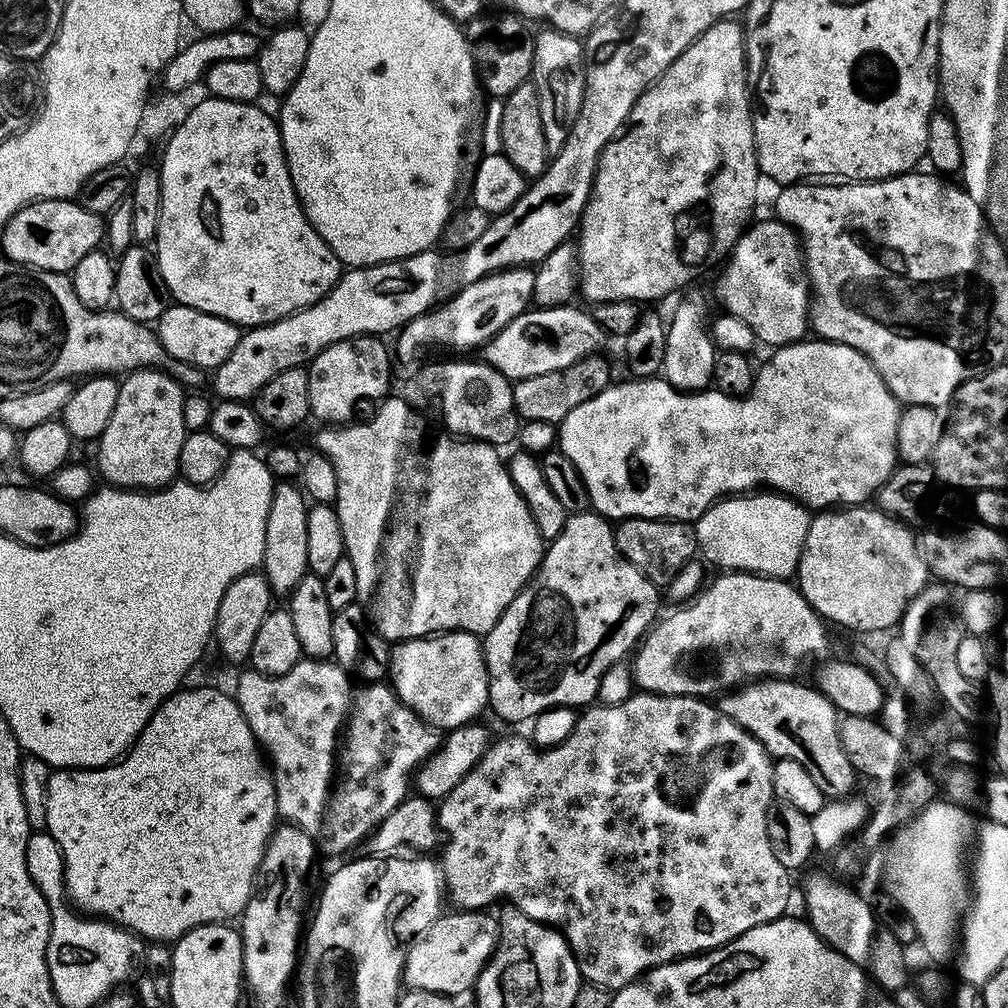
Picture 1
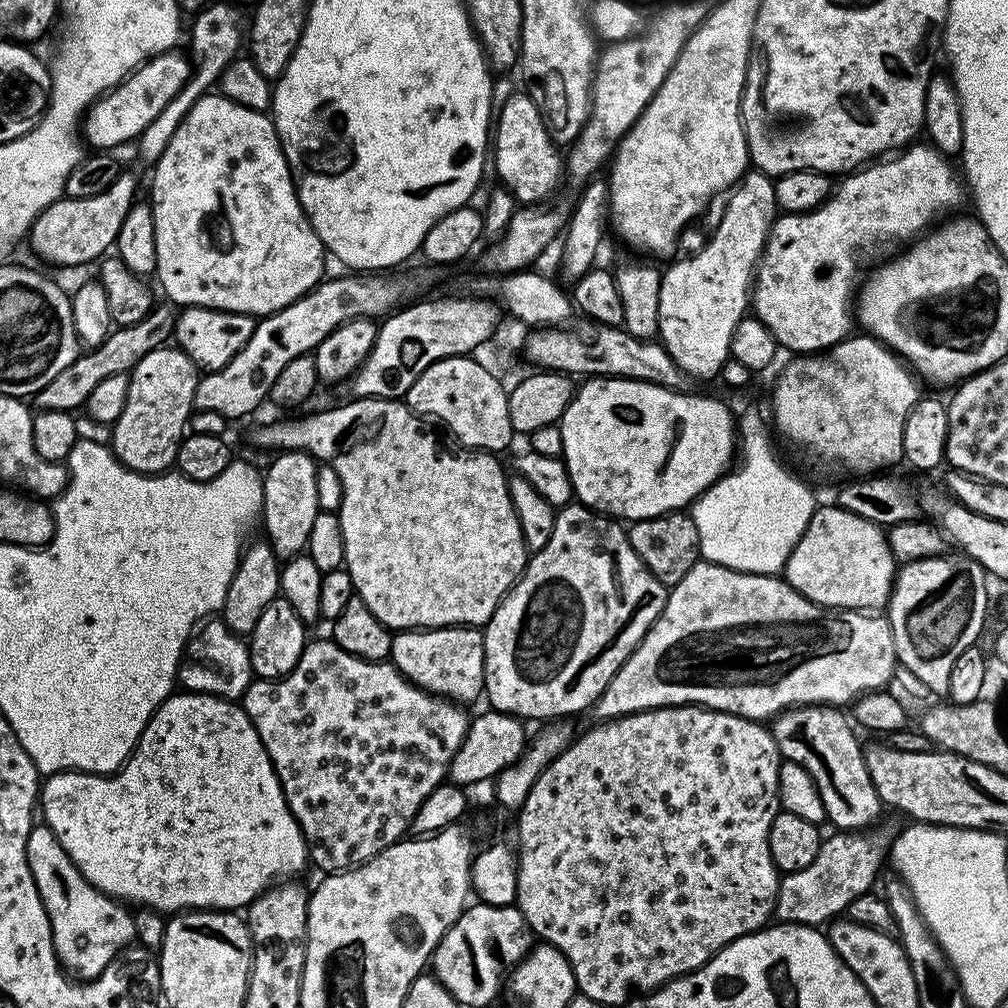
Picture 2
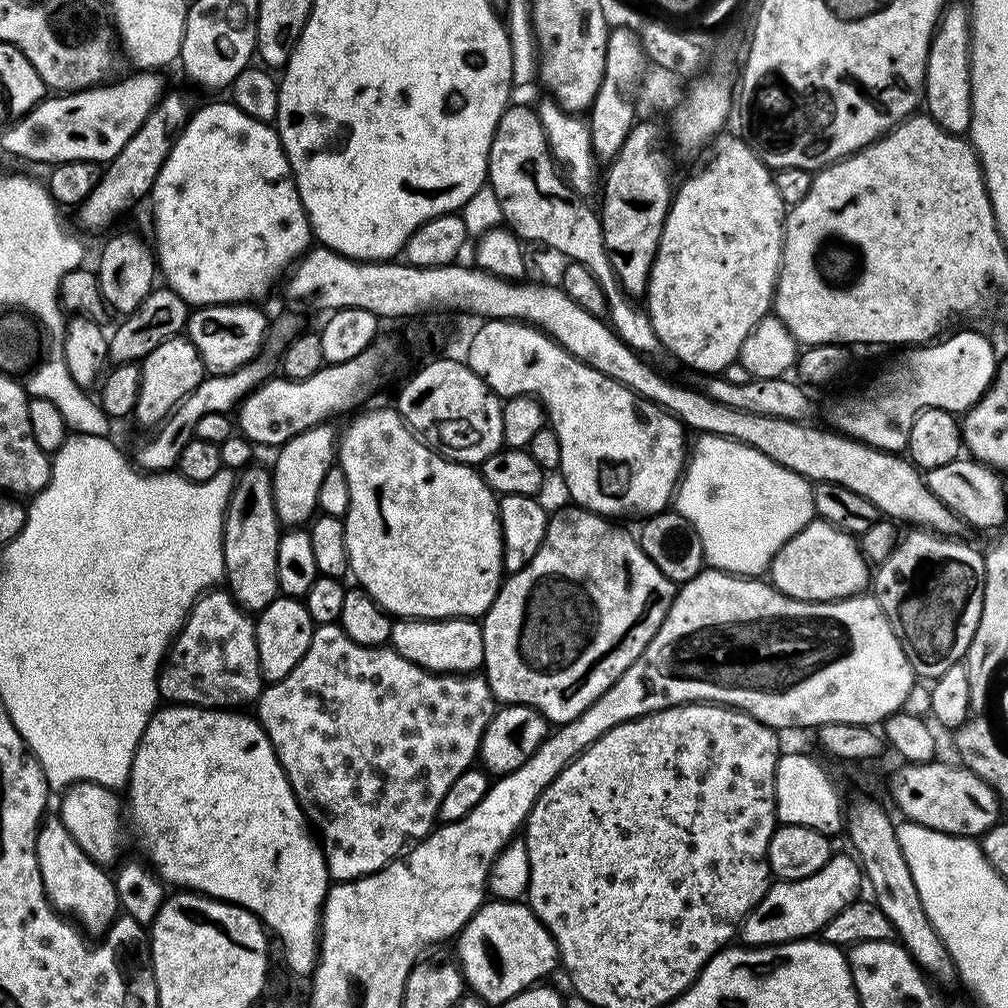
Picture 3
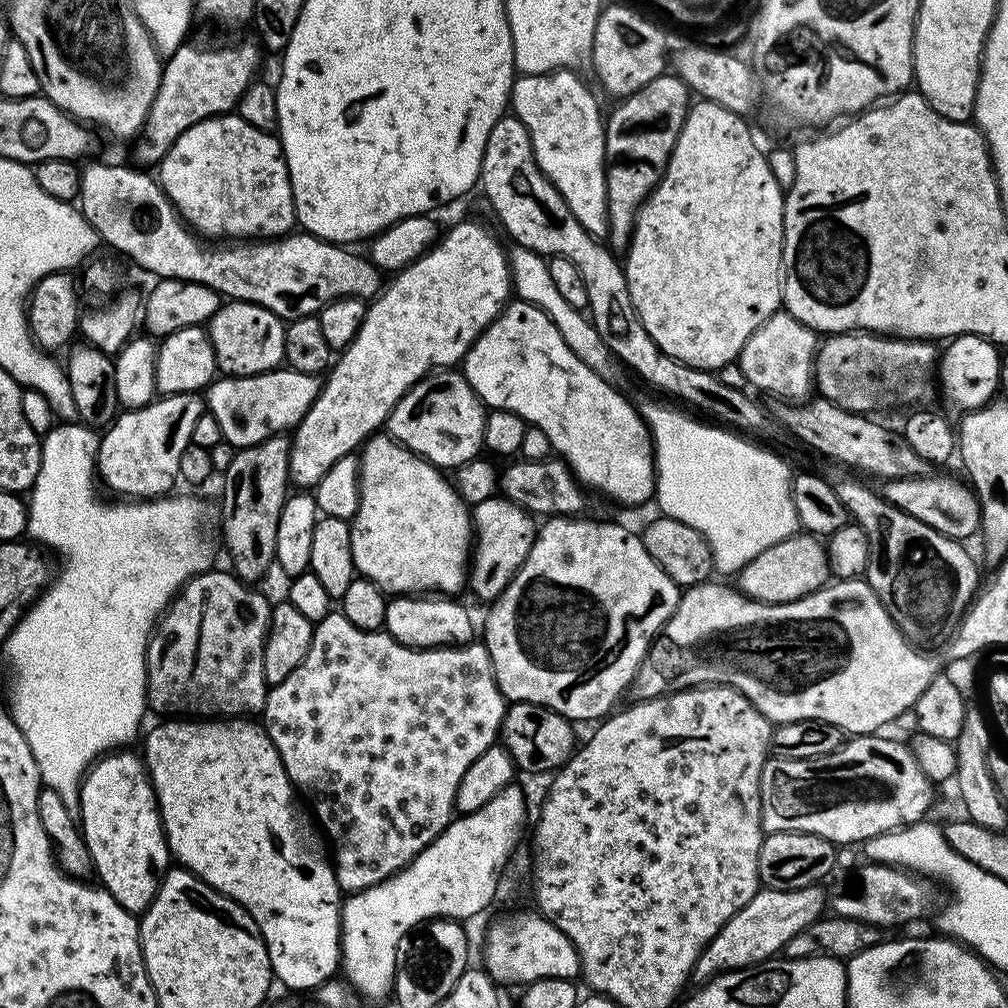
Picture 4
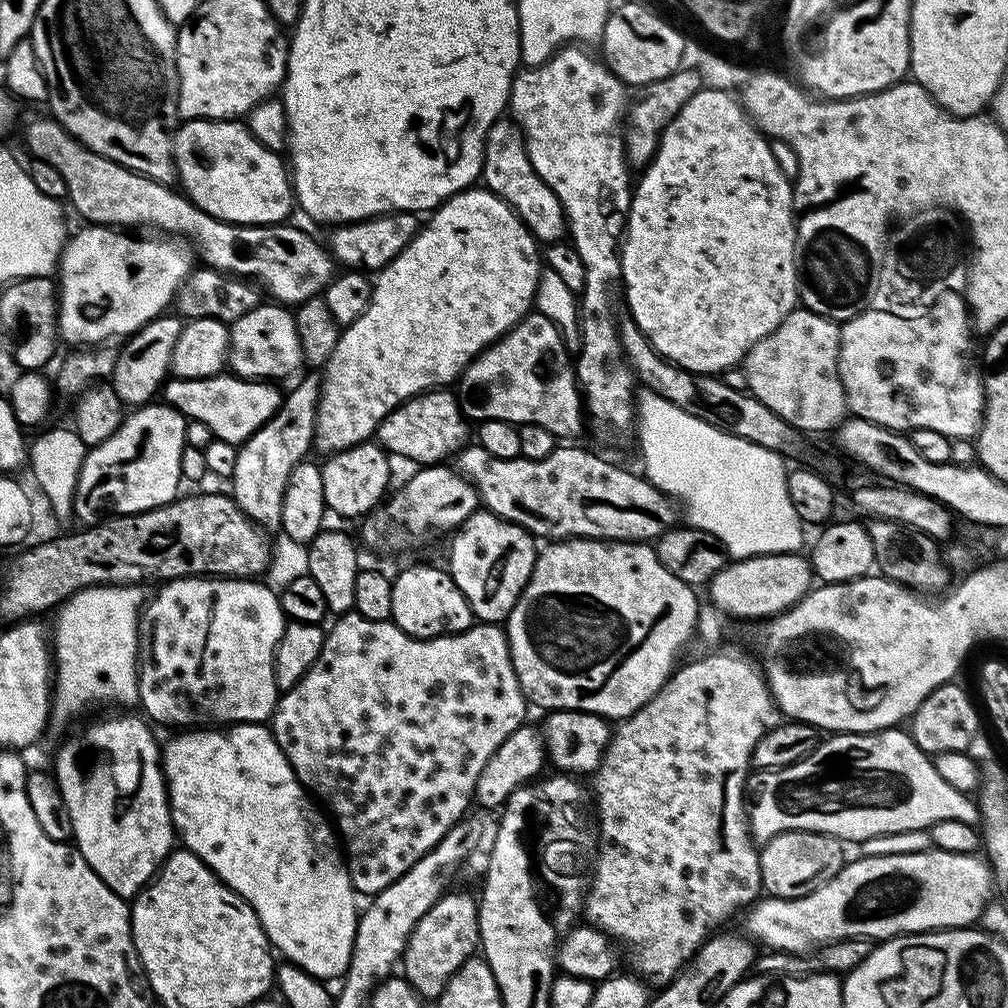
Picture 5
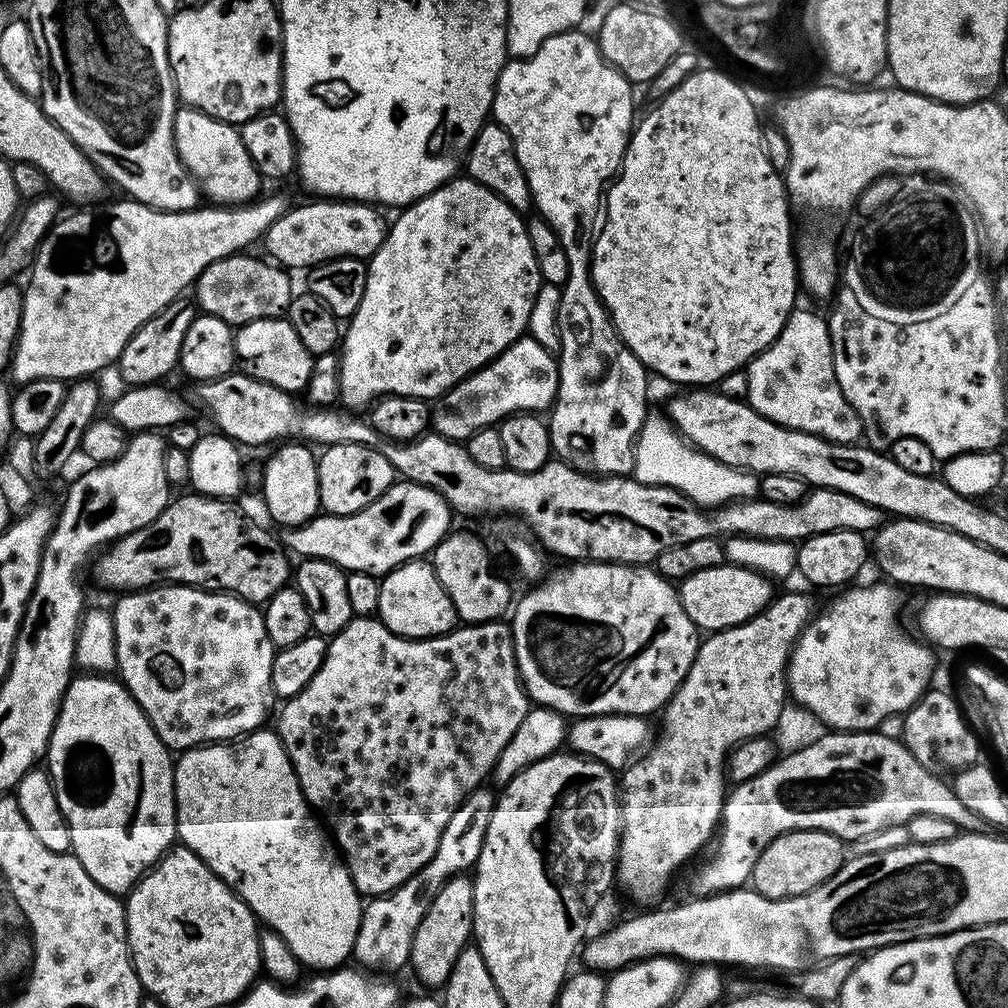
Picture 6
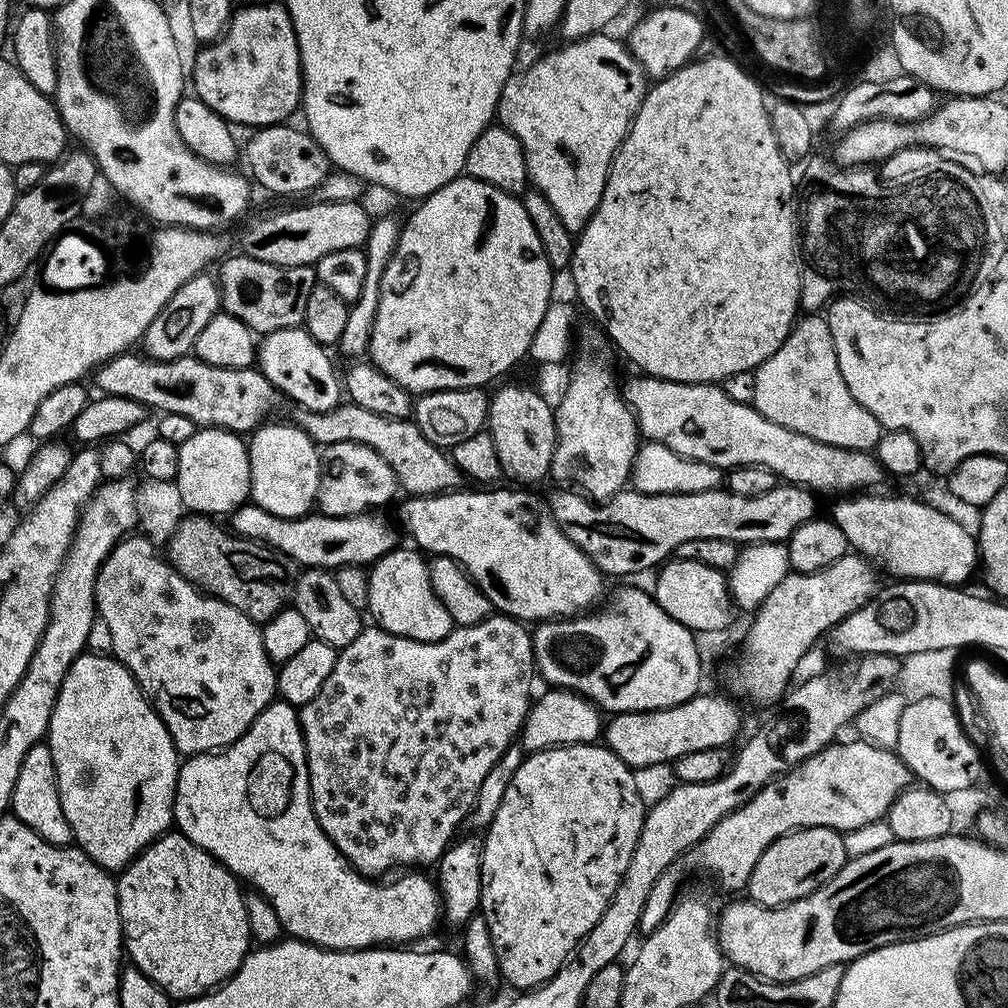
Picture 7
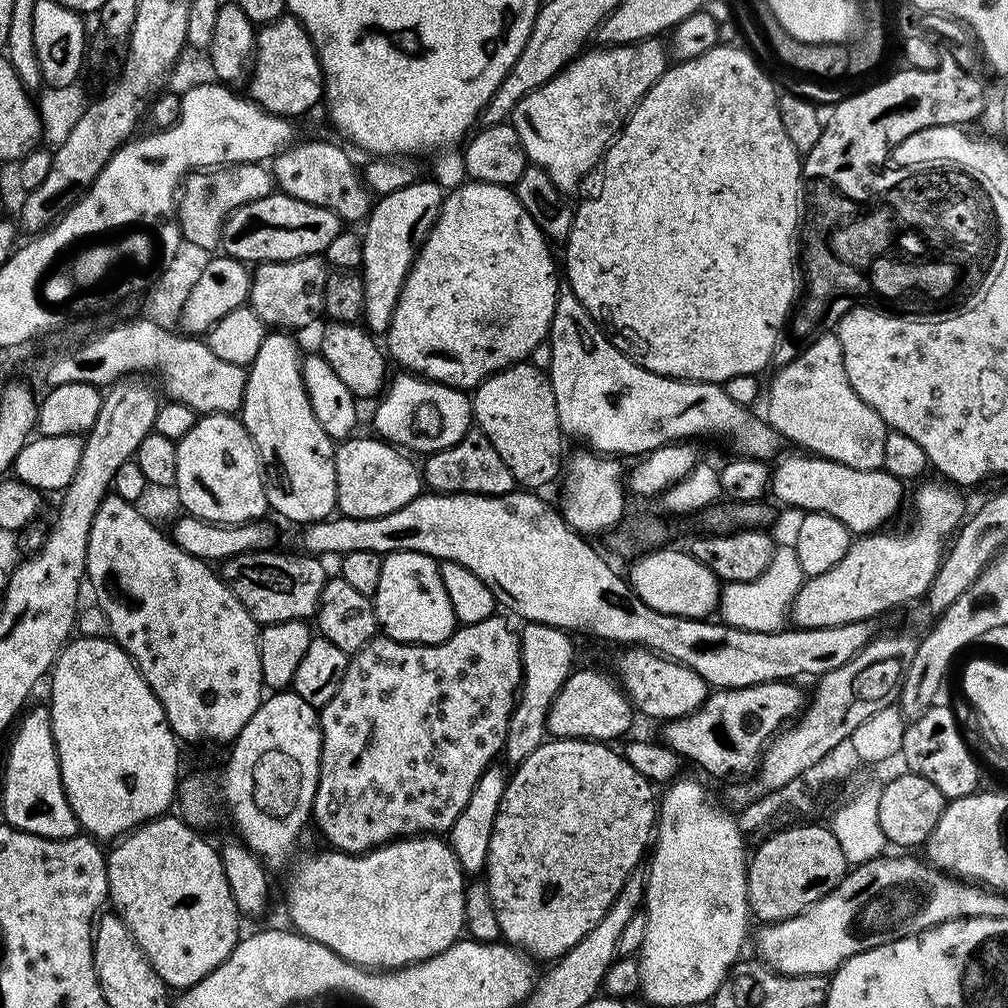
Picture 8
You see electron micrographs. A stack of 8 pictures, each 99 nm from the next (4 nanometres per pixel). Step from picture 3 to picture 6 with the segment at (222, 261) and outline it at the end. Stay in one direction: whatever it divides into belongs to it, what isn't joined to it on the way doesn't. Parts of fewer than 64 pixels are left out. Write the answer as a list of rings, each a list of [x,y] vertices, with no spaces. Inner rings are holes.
[[[182,106],[176,112],[175,140],[185,166],[213,203],[239,206],[249,203],[261,193],[262,175],[235,125],[214,119],[191,106]]]

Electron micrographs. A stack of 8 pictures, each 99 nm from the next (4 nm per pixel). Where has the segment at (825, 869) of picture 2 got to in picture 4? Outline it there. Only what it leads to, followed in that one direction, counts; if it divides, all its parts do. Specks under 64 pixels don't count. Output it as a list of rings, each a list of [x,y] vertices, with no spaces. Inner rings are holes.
[[[813,886],[802,890],[774,890],[761,887],[760,891],[734,914],[718,930],[718,934],[704,947],[696,967],[692,970],[693,981],[707,982],[719,976],[721,972],[731,972],[733,968],[750,968],[754,964],[762,964],[771,960],[780,952],[796,935],[807,933],[808,927],[825,915],[826,896],[824,900],[823,887]]]

